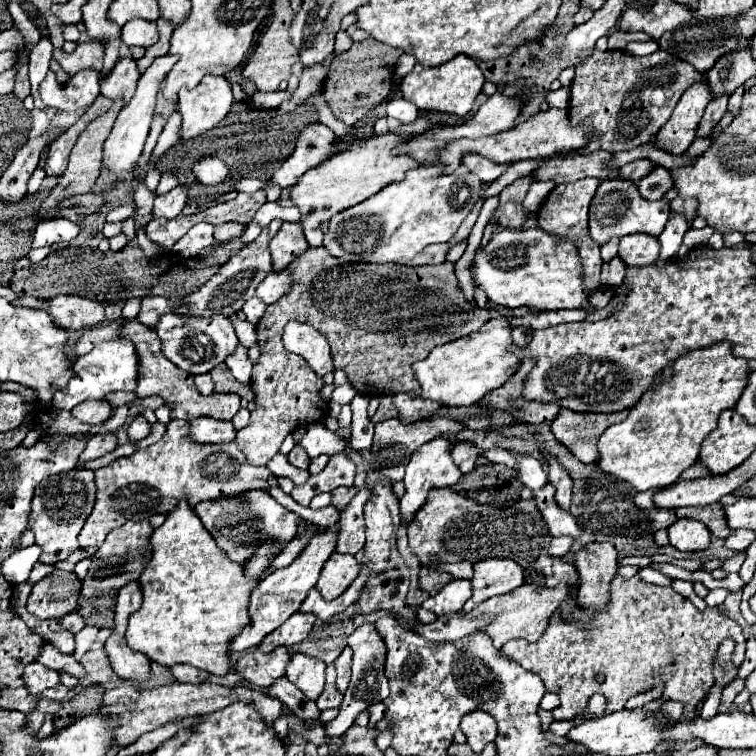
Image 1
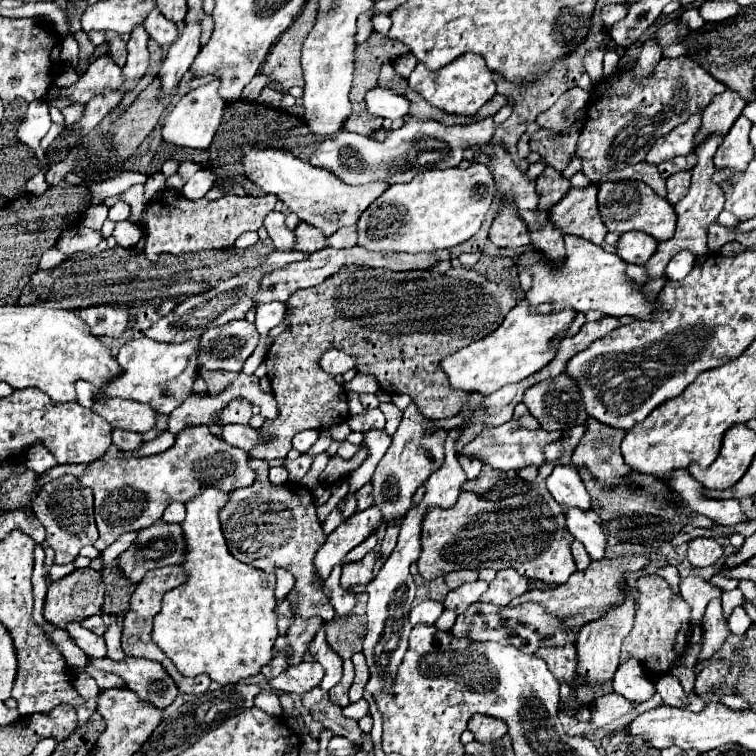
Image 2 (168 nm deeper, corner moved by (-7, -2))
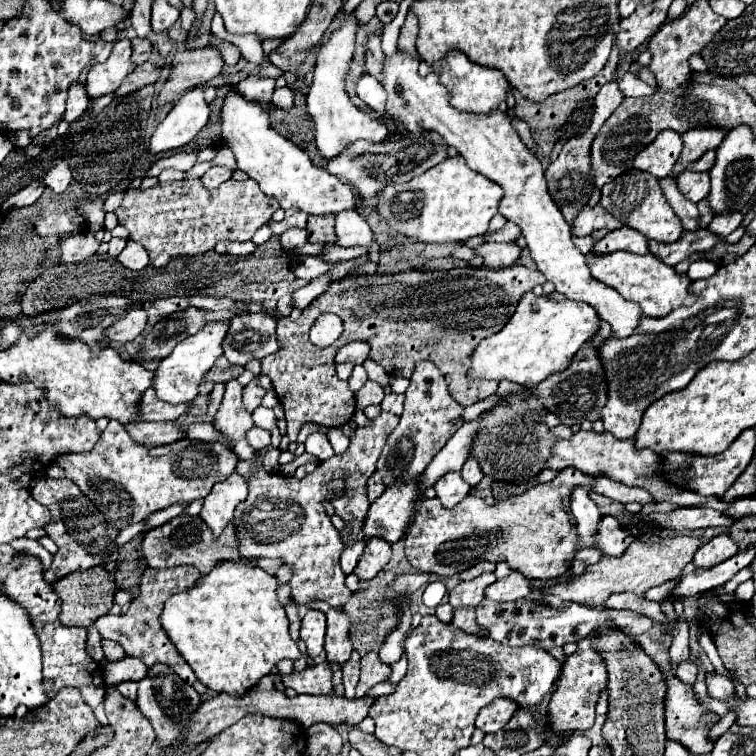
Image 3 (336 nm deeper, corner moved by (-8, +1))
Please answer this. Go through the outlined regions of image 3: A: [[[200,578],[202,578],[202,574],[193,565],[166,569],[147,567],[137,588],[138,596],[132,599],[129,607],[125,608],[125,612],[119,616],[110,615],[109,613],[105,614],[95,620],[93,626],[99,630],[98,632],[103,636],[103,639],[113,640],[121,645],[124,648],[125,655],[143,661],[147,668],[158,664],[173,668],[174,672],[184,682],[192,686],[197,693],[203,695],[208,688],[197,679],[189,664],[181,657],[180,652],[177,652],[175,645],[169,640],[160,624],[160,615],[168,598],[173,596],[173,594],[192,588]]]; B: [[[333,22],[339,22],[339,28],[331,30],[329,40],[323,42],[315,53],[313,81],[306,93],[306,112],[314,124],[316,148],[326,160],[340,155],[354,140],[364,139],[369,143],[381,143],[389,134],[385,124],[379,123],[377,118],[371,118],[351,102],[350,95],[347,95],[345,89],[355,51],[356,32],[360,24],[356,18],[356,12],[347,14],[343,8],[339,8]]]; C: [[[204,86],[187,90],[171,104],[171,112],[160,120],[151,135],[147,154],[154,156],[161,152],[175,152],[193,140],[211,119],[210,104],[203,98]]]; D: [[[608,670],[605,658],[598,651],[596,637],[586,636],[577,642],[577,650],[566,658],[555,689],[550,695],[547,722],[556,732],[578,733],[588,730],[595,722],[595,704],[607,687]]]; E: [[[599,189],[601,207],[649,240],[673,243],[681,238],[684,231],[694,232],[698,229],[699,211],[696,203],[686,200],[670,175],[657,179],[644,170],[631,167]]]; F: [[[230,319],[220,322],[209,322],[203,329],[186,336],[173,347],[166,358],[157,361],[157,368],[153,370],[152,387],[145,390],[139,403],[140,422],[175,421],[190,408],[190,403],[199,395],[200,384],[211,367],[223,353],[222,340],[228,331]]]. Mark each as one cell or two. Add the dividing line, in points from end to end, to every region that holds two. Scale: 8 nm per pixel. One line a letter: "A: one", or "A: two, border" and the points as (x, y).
A: one
B: one
C: one
D: one
E: two, border (658, 179), (657, 183), (666, 202), (680, 220), (684, 230)
F: two, border (152, 387), (155, 394), (162, 400), (170, 403), (187, 403), (189, 405)

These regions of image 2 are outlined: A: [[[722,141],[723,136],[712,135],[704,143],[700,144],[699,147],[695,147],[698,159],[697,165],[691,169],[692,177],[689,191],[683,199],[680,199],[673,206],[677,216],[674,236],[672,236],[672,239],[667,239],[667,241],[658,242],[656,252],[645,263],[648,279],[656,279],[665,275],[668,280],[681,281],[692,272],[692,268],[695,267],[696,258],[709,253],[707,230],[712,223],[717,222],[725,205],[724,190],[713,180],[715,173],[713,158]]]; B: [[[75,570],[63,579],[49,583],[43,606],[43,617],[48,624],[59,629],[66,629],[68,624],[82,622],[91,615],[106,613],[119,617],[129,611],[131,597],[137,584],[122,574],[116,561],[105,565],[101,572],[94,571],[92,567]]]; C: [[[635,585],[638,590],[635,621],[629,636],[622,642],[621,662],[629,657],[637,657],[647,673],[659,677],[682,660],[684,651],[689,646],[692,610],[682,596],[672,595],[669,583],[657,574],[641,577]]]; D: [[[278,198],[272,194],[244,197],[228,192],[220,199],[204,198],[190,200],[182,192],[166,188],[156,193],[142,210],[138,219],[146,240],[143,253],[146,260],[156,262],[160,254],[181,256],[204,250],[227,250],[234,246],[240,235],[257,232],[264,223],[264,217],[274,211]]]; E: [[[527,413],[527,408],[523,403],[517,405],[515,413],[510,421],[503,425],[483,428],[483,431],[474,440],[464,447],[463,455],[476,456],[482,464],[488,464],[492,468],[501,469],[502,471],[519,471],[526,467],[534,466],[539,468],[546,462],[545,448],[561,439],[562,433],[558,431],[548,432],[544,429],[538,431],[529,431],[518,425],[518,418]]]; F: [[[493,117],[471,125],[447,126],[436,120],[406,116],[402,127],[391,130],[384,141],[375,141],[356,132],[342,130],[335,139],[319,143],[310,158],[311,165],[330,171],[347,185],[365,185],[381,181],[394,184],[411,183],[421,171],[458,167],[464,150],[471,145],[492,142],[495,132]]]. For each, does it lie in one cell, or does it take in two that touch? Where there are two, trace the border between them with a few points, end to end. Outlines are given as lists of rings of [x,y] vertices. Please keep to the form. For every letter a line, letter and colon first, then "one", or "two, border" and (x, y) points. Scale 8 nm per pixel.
A: two, border (697, 257), (688, 250), (679, 251), (667, 263), (664, 270), (665, 274)
B: two, border (101, 572), (104, 585), (101, 613)
C: one
D: one
E: one
F: one

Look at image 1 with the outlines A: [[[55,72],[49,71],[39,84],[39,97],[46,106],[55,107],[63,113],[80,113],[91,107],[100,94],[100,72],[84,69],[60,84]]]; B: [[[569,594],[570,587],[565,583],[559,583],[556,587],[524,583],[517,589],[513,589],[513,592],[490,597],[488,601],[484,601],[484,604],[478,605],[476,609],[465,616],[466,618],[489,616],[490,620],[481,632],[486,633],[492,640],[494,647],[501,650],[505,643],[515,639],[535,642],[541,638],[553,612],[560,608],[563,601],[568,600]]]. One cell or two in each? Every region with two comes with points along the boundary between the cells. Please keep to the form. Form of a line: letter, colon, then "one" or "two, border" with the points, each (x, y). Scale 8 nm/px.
A: one
B: one

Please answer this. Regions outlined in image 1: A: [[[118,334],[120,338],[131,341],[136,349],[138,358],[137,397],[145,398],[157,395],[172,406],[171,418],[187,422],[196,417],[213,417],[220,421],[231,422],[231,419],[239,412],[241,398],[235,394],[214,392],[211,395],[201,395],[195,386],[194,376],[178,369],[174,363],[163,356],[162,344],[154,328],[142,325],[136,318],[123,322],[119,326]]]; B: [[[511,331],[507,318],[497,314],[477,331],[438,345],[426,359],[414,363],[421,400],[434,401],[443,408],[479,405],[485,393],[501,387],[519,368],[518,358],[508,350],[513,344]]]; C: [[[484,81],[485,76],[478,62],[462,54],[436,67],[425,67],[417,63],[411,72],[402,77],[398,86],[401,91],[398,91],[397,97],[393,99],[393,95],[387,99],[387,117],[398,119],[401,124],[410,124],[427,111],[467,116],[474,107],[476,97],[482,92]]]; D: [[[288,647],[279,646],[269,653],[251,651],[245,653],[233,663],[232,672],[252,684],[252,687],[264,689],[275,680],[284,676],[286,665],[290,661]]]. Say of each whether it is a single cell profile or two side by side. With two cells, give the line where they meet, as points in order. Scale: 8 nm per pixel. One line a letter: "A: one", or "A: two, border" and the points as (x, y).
A: one
B: one
C: two, border (398, 94), (409, 100), (422, 113)
D: one

